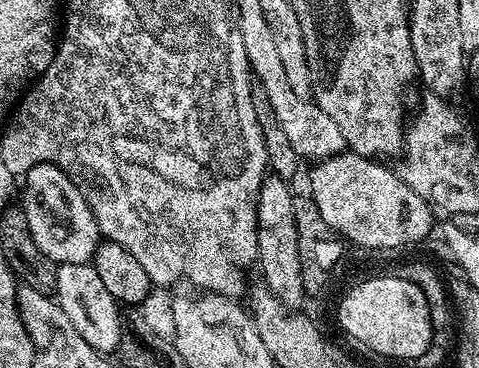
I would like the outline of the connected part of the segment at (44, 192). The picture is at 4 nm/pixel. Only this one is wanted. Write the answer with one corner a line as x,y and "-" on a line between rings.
44,163
32,167
24,175
23,183
25,188
20,188
19,206
25,212
31,237
35,237
35,245
39,245
45,256
58,265
90,262
103,236
83,193
79,193
71,177
67,177
63,169

